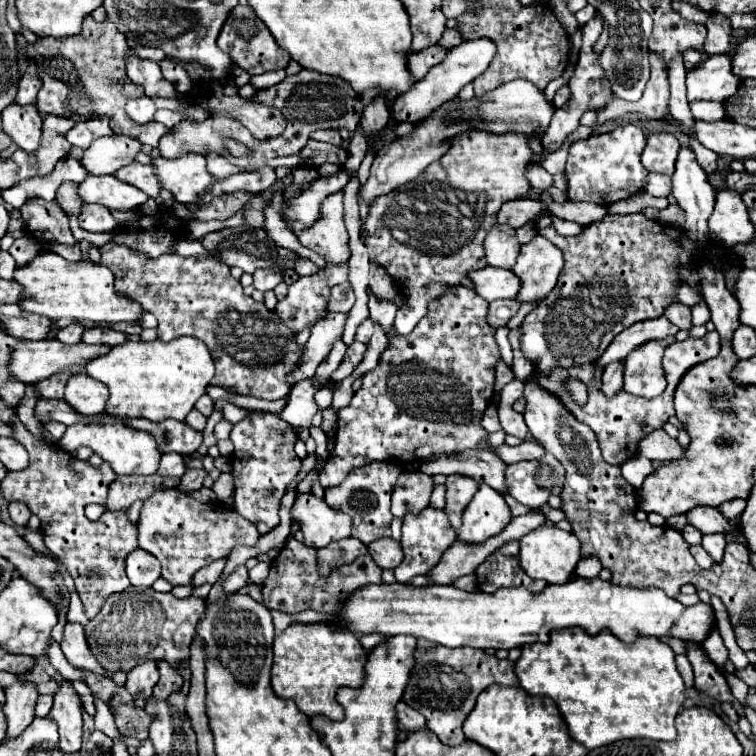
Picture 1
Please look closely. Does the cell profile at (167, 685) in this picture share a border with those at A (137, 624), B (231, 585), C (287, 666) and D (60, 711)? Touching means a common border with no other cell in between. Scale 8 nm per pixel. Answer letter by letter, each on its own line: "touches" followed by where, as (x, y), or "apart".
A: touches (169, 662)
B: apart
C: apart
D: apart

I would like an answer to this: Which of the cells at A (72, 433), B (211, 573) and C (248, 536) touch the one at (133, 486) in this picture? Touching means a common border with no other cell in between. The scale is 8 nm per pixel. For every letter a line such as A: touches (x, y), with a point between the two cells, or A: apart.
A: touches (138, 474)
B: apart
C: touches (160, 487)

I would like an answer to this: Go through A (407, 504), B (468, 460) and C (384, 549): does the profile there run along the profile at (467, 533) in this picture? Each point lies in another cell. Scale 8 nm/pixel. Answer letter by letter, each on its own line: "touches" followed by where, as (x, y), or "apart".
A: apart
B: touches (492, 488)
C: apart

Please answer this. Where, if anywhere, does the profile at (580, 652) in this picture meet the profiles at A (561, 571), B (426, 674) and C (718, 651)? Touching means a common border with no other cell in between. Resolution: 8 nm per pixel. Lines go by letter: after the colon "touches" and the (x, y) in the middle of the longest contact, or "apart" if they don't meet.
A: apart
B: touches (516, 674)
C: apart

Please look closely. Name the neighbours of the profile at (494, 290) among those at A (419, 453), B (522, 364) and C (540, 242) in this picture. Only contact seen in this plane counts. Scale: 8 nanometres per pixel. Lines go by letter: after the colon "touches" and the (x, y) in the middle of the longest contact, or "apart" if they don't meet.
A: touches (482, 297)
B: apart
C: touches (520, 281)

